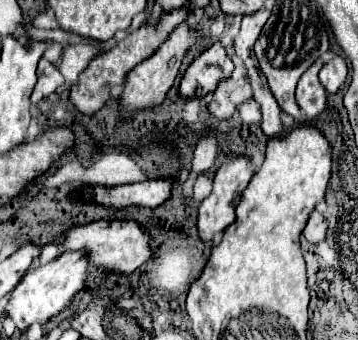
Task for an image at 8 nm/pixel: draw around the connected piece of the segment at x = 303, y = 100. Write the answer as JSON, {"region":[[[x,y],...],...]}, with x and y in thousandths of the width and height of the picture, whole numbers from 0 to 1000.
{"region":[[[885,176],[869,200],[852,206],[830,247],[830,306],[852,329],[858,353],[880,353],[913,312],[913,271],[885,229],[897,194],[902,182]]]}

